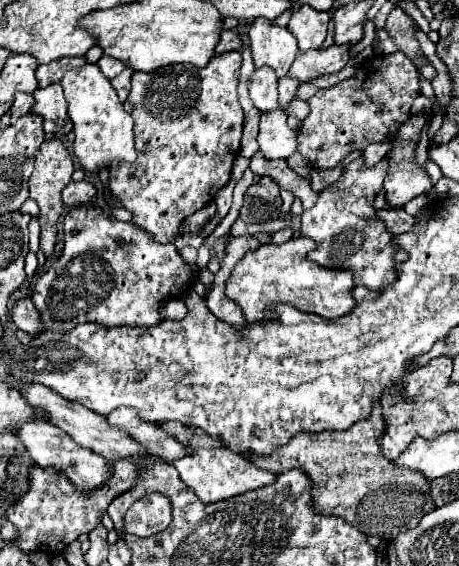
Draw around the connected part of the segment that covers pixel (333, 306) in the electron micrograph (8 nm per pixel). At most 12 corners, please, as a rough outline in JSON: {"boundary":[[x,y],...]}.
{"boundary":[[310,237],[262,245],[228,279],[248,323],[276,303],[338,319],[356,307],[350,269],[308,259]]}

